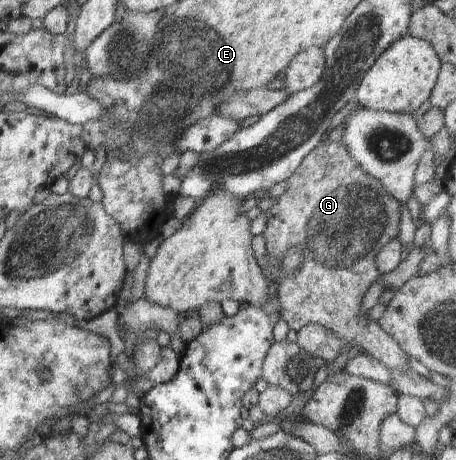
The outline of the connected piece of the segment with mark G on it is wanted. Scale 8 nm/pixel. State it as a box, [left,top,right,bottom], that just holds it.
[259,139,410,372]

